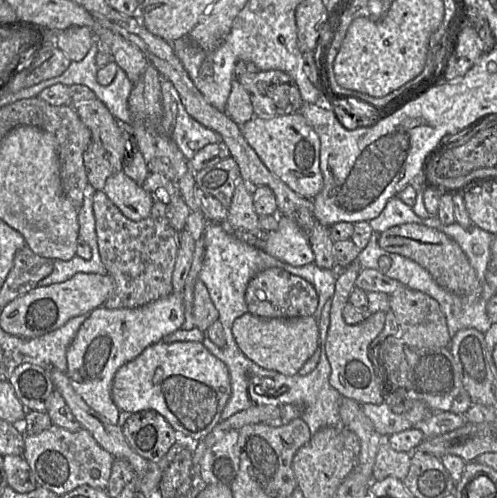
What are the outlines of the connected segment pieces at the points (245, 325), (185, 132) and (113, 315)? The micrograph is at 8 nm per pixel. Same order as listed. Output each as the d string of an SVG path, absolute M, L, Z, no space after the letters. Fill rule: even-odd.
M249 312L236 318L232 334L241 352L267 370L286 376L298 374L319 345L318 322L313 316L295 318L261 318Z
M162 79L161 94L163 116L159 130L170 136L180 152L188 160L208 144L222 142L221 135L192 118L181 102L173 84Z
M183 293L168 296L137 308L95 308L81 325L67 350L67 371L73 389L86 404L117 425L119 408L112 400L111 390L117 370L135 359L148 346L181 328L184 322Z

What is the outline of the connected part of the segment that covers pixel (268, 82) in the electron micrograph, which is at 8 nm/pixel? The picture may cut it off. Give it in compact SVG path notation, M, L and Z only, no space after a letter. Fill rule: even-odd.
M280 70L235 76L248 92L254 115L262 119L297 113L304 104L295 81Z

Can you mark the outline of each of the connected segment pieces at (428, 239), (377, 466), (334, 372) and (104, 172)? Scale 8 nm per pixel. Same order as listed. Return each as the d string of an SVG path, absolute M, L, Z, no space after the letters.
M418 223L393 226L380 233L379 246L390 253L405 256L425 268L435 282L446 290L465 296L479 296L481 287L475 270L460 246L445 233Z
M384 439L375 458L372 481L381 481L386 477L403 480L408 473L410 463L410 453L395 451L388 440Z
M352 262L336 276L335 291L331 299L330 324L325 342L325 352L331 367L329 382L342 397L353 399L359 404L380 405L385 399L370 360L371 351L368 348L382 331L386 312L377 311L368 314L364 320L355 325L347 324L342 316L343 308L348 302L351 290L355 287L355 280L361 269L358 262Z
M81 101L70 103L82 122L91 131L91 142L83 153L83 161L90 185L96 190L102 191L107 178L122 171L125 154L125 141L119 128L117 119L112 115L103 102Z

